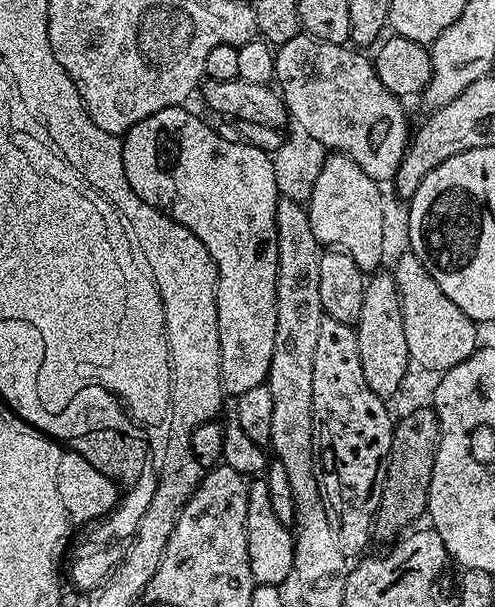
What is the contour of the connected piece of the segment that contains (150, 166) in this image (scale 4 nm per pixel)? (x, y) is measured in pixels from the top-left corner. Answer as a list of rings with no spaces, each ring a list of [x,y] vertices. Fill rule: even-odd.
[[[183,105],[161,109],[149,117],[145,117],[145,121],[133,125],[126,131],[121,139],[125,177],[129,177],[129,185],[133,185],[133,193],[137,193],[137,197],[141,197],[141,201],[153,205],[157,210],[162,211],[164,215],[168,215],[173,221],[188,227],[201,241],[201,245],[205,245],[205,249],[209,249],[209,257],[213,257],[215,267],[219,271],[219,280],[215,290],[215,296],[217,297],[217,325],[219,326],[219,340],[221,341],[221,365],[219,366],[219,372],[223,378],[224,392],[228,396],[238,397],[238,395],[245,393],[249,389],[257,389],[266,384],[269,365],[273,361],[273,341],[277,333],[277,305],[275,304],[275,298],[277,297],[277,207],[281,196],[274,176],[273,159],[268,152],[242,141],[221,137],[214,126],[211,128],[205,120],[198,119],[193,112],[186,111],[187,109]]]

